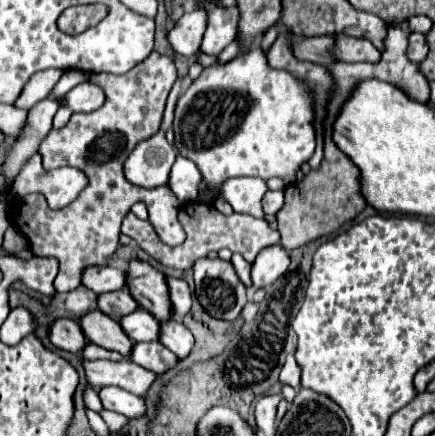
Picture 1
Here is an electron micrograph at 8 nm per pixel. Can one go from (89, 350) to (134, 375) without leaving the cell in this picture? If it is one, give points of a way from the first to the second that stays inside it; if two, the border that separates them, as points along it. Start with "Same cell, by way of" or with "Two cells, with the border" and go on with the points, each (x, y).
Two cells, with the border (83, 358), (89, 360), (107, 359), (117, 362), (121, 361), (123, 358)

